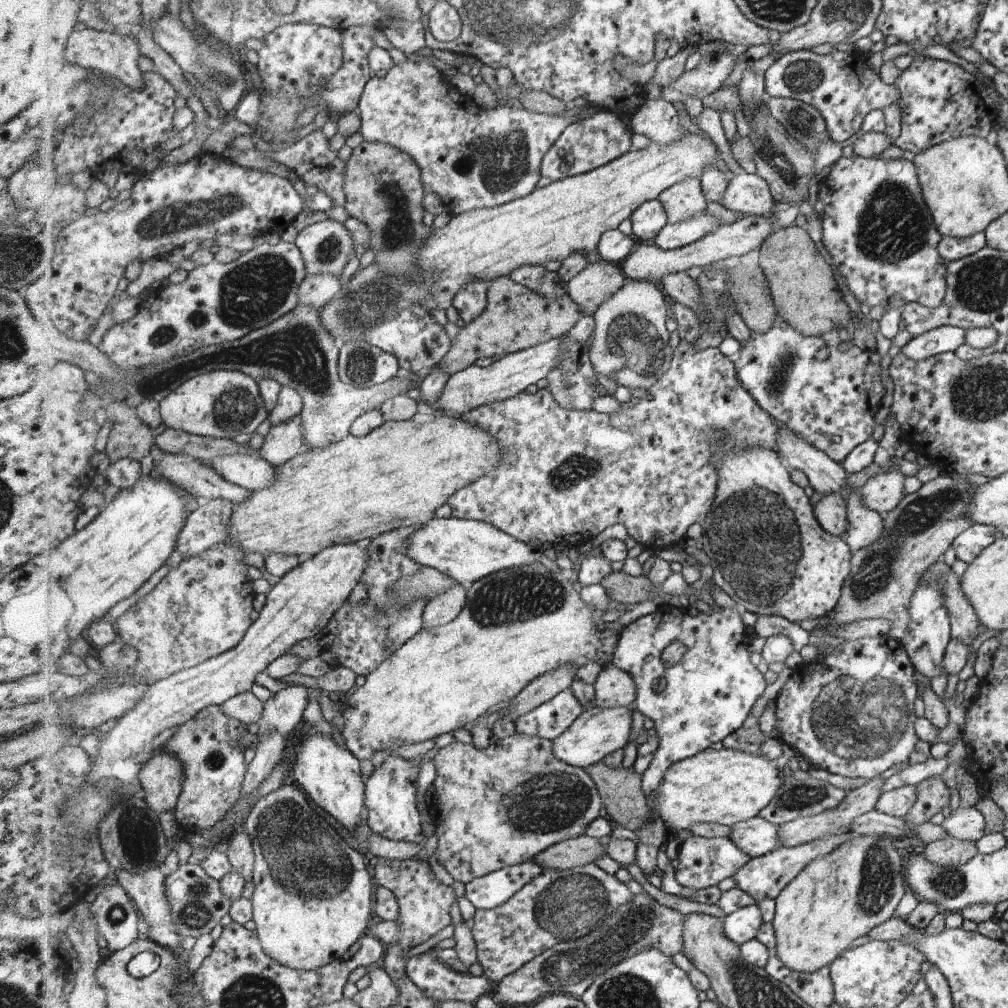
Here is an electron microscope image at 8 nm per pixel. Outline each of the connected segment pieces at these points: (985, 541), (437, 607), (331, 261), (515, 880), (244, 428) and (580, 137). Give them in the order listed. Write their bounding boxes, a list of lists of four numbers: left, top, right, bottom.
[[951,523,998,566],[422,584,470,628],[295,219,355,277],[465,861,545,910],[162,370,269,438],[542,111,634,181]]

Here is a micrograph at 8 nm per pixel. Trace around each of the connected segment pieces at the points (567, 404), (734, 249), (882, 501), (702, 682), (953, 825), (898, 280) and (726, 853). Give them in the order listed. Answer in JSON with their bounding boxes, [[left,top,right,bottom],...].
[[547,317,603,410],[621,215,773,283],[861,470,905,512],[613,603,767,801],[940,807,983,841],[818,153,947,311],[676,835,752,891]]

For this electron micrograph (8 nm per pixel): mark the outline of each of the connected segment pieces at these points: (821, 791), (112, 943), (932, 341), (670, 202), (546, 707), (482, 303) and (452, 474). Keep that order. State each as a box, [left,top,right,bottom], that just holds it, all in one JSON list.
[[759,777,848,825],[91,881,142,952],[900,325,965,360],[659,178,707,223],[515,689,583,741],[454,282,489,324],[227,412,503,559]]

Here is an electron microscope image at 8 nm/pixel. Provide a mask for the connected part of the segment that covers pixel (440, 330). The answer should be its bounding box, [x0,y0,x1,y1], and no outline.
[365,306,453,373]

